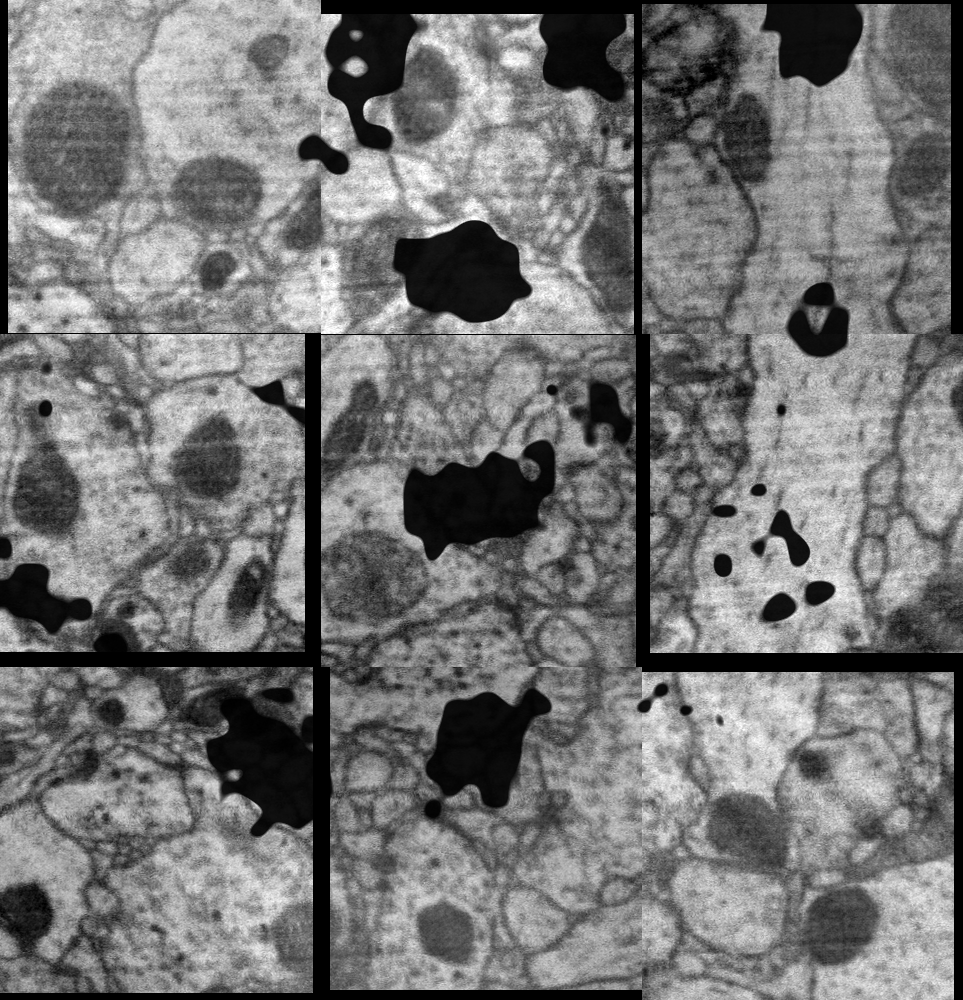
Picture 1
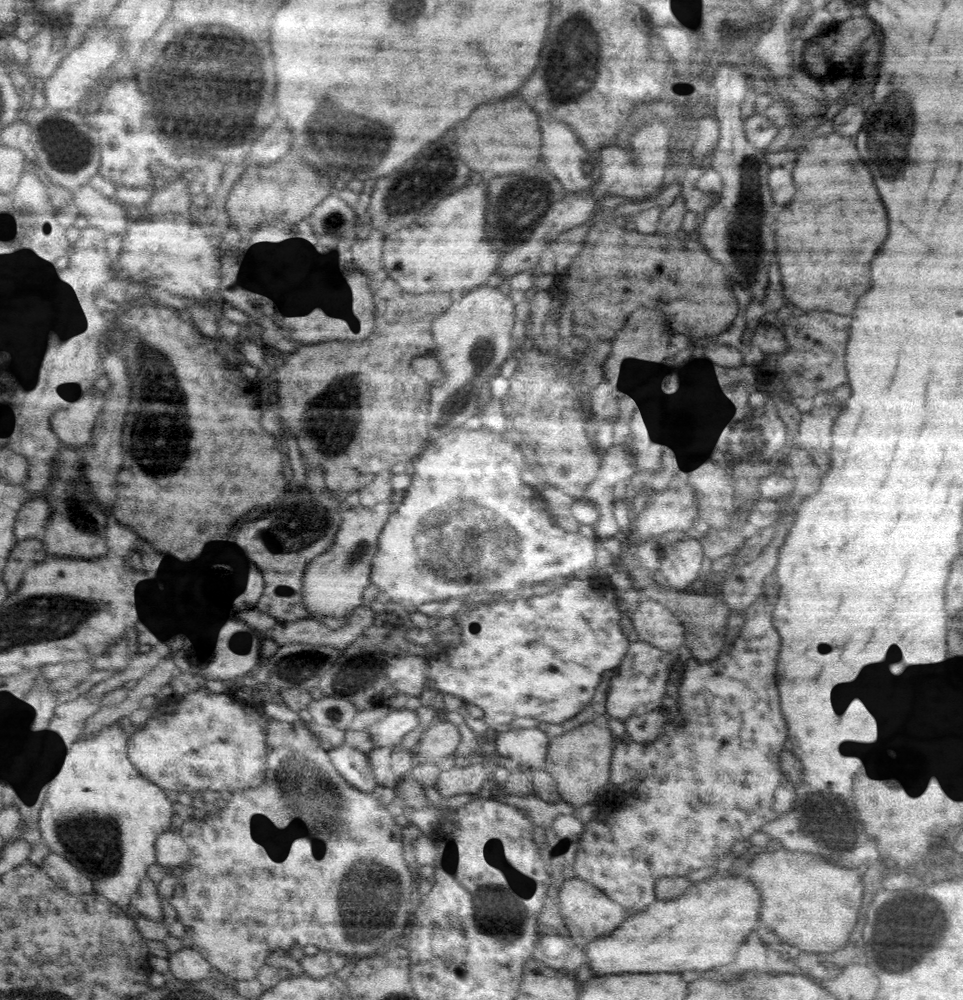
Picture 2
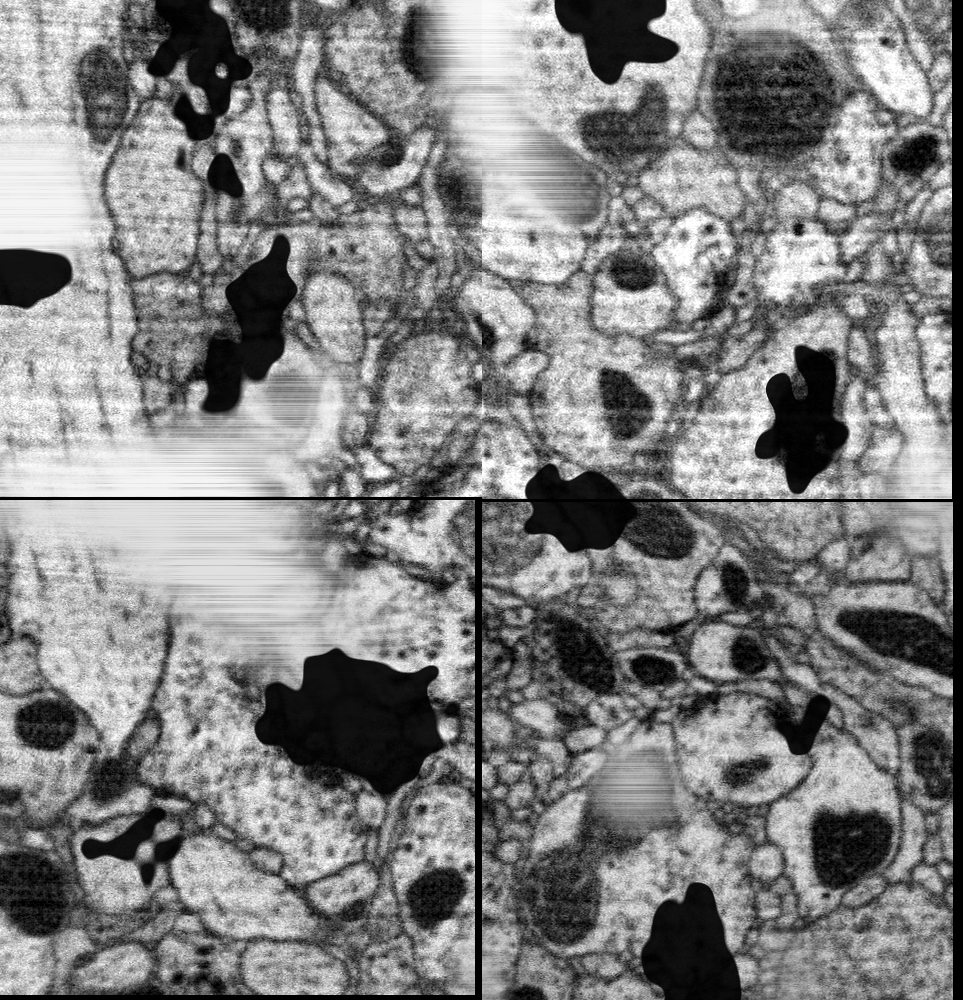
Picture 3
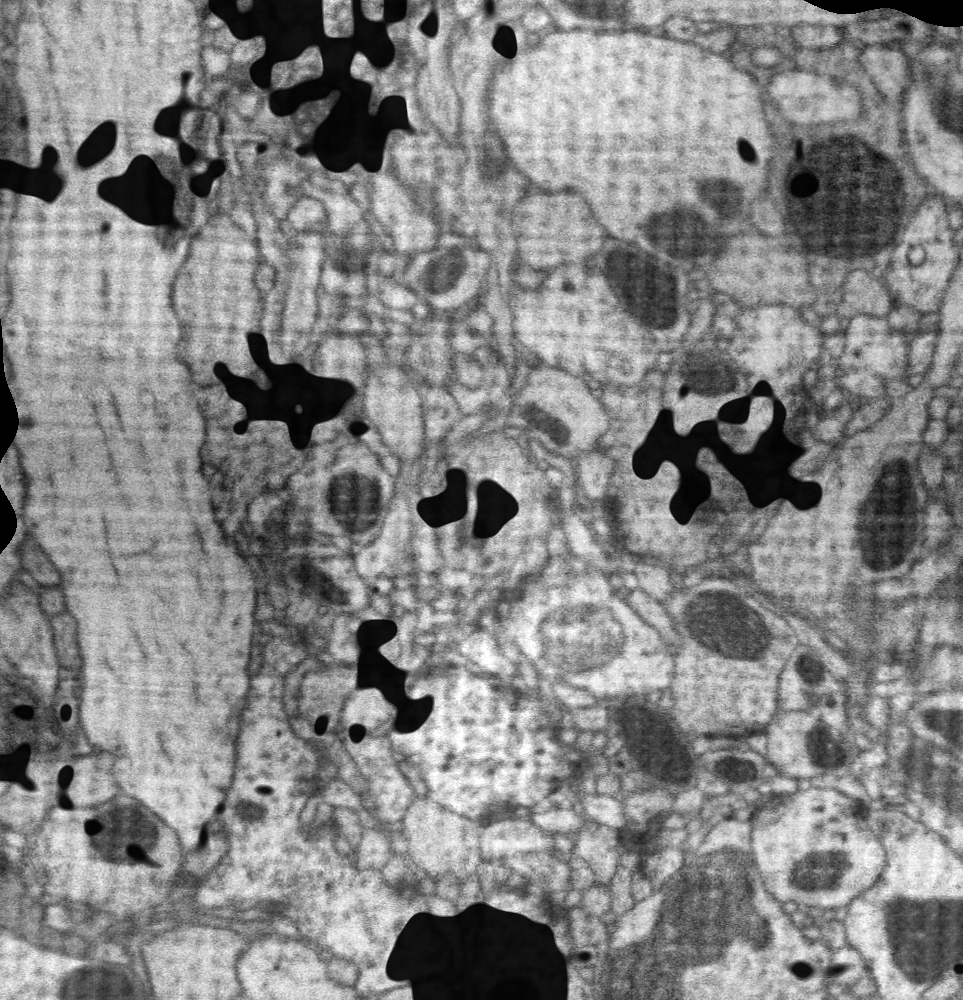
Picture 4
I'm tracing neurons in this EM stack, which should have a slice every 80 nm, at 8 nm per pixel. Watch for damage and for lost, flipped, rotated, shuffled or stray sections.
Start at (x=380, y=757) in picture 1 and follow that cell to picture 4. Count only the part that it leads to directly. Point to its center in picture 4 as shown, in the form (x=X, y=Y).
(x=562, y=821)

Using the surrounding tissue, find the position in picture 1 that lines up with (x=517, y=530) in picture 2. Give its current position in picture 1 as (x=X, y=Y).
(x=417, y=558)

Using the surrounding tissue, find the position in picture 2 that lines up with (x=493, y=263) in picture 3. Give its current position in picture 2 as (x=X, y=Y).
(x=479, y=270)

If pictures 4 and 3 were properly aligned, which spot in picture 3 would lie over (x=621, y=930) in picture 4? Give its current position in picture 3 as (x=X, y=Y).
(x=540, y=826)

